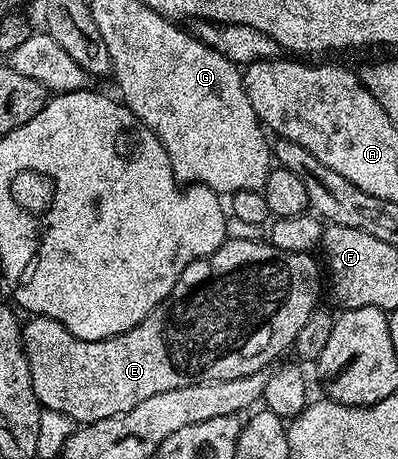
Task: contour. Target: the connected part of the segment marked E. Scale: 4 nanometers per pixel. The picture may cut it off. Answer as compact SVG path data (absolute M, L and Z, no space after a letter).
M225 239L224 245L218 250L214 250L214 254L190 262L190 266L186 266L186 270L182 270L174 290L170 290L170 294L166 294L164 301L150 314L146 314L146 318L142 322L138 322L138 326L122 333L121 336L111 336L105 340L78 338L74 334L70 334L70 330L66 330L66 326L62 326L54 318L32 316L28 320L25 319L20 333L24 343L24 353L30 362L30 378L34 382L34 394L38 398L41 409L58 410L58 414L66 414L71 420L76 421L77 425L93 424L102 418L110 418L122 414L126 410L134 410L134 406L138 406L138 402L143 402L153 394L162 394L162 390L178 390L182 386L190 386L194 382L203 380L242 378L246 374L265 371L273 363L271 360L275 356L282 355L287 348L289 351L295 345L298 330L302 330L306 318L310 318L310 314L318 307L316 299L322 296L322 268L317 257L316 260L314 257L315 255L306 252L283 252L275 248L271 242L265 242L263 239L256 241Z

